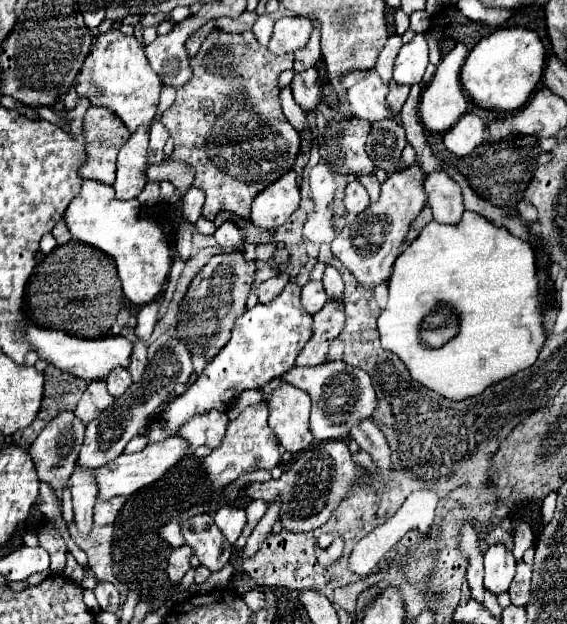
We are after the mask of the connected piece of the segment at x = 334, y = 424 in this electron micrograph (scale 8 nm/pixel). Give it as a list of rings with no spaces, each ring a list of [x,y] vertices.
[[[344,361],[324,363],[316,367],[292,367],[280,377],[274,377],[268,385],[260,389],[262,397],[268,399],[280,383],[290,383],[302,391],[306,391],[312,397],[312,417],[310,417],[310,429],[316,441],[332,441],[342,439],[348,435],[348,431],[364,417],[372,417],[372,411],[376,407],[376,395],[374,387],[368,379],[368,375],[360,369],[348,367]]]

